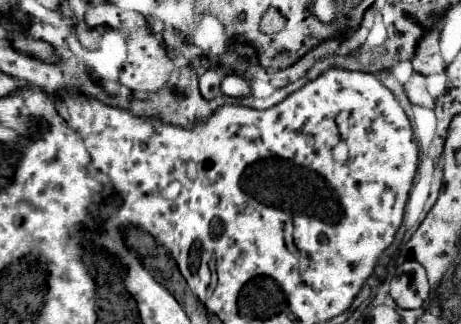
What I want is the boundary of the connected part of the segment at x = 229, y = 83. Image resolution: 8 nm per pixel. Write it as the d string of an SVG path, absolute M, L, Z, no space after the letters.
M230 71L224 77L224 91L222 93L230 95L230 97L244 97L246 95L246 87L248 87L248 81L242 75Z

